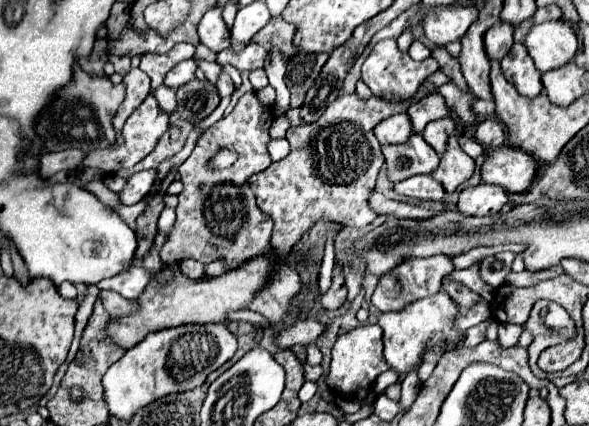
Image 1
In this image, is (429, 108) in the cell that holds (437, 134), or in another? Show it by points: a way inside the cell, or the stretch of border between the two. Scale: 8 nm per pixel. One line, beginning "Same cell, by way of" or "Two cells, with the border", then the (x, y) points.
Two cells, with the border (422, 133), (422, 130), (424, 130), (424, 128), (430, 122), (433, 122), (434, 120), (440, 120), (440, 118), (445, 118), (449, 116)

